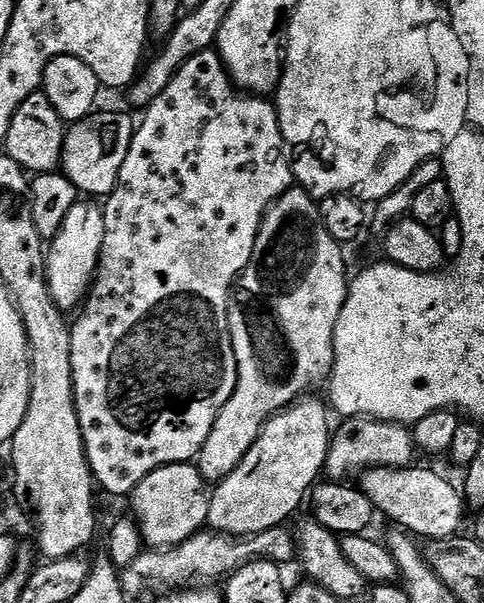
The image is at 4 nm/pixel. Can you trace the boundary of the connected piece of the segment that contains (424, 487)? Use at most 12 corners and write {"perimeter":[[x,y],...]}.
{"perimeter":[[366,469],[378,514],[418,539],[460,534],[463,493],[433,469]]}

